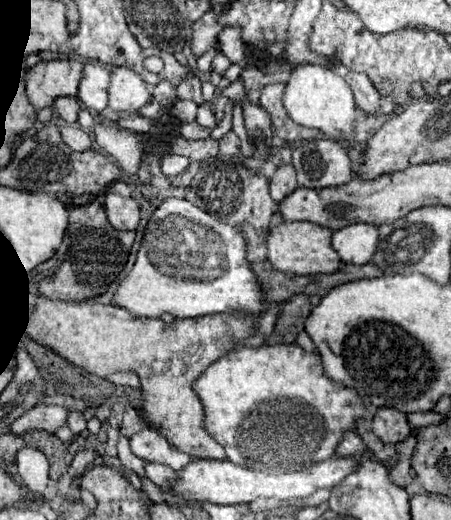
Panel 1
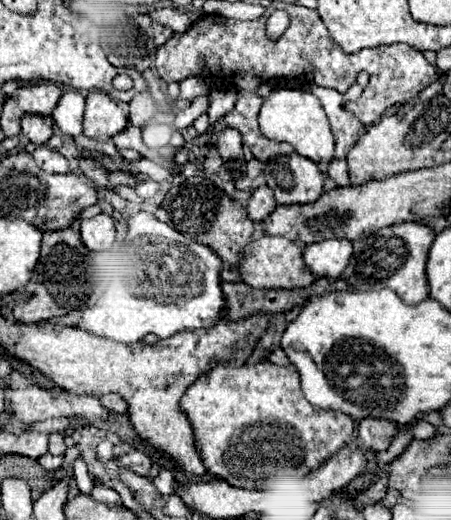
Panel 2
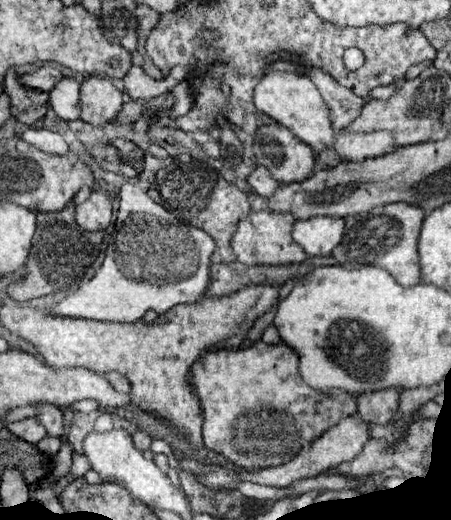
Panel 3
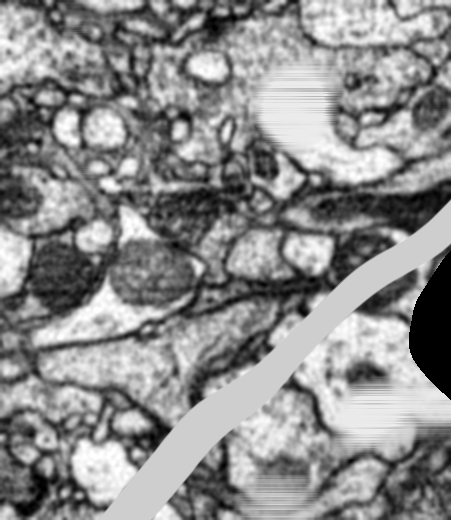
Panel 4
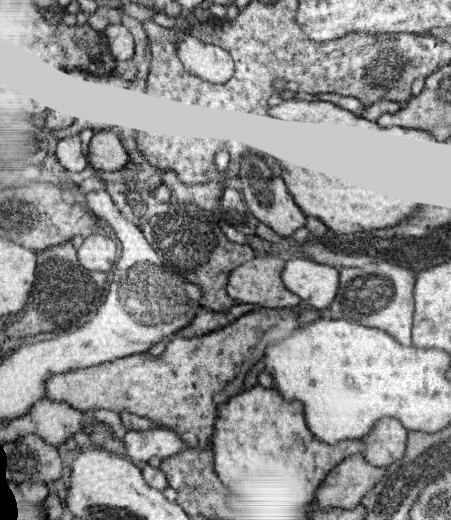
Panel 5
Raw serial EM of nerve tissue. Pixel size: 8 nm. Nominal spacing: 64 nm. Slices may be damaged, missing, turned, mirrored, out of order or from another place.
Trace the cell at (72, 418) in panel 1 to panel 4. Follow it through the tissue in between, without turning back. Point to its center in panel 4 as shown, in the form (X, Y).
(28, 428)

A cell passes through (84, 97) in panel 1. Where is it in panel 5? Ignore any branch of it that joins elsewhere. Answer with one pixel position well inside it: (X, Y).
(69, 152)

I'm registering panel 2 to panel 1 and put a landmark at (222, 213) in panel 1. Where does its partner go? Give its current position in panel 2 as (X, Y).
(198, 232)

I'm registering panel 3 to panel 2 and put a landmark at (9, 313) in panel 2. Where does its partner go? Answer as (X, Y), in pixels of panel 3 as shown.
(5, 295)

